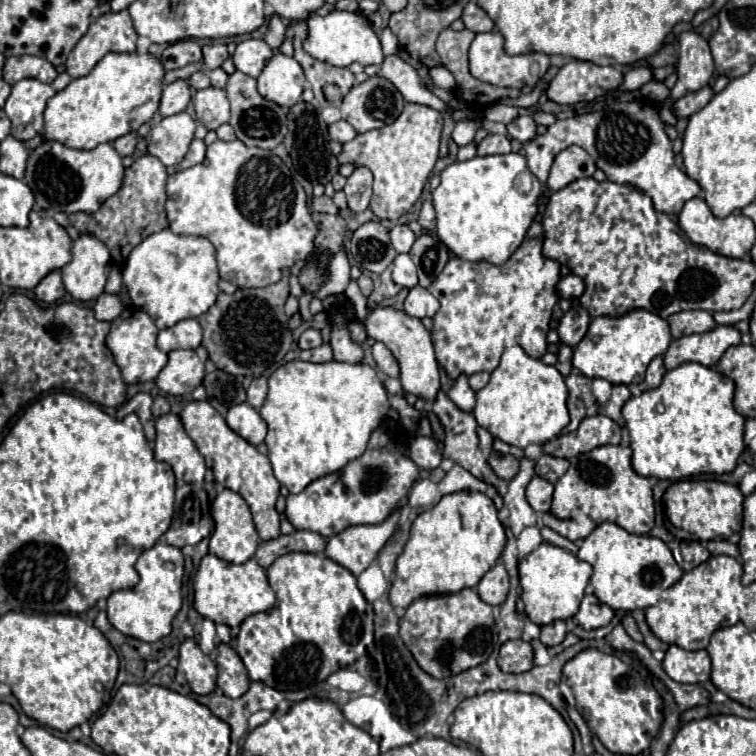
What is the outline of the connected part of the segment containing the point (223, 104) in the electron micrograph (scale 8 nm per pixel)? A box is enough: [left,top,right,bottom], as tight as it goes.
[194,88,230,130]

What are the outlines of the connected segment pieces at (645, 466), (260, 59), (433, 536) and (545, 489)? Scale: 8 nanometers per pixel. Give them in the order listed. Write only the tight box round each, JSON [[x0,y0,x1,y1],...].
[[624,362,744,480],[232,38,274,78],[390,492,506,608],[526,476,554,512]]

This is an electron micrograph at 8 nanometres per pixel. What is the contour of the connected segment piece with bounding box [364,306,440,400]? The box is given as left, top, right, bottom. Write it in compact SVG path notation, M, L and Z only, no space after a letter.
M392 306L386 308L374 308L368 318L364 320L366 332L370 338L380 340L388 346L388 350L394 354L394 358L400 364L400 382L404 392L416 394L418 398L434 400L440 390L440 374L438 374L438 362L434 356L434 346L430 332L422 326L418 318L406 316L402 310L394 310Z

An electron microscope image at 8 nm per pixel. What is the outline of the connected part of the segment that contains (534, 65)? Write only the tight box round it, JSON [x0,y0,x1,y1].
[468,30,550,88]

